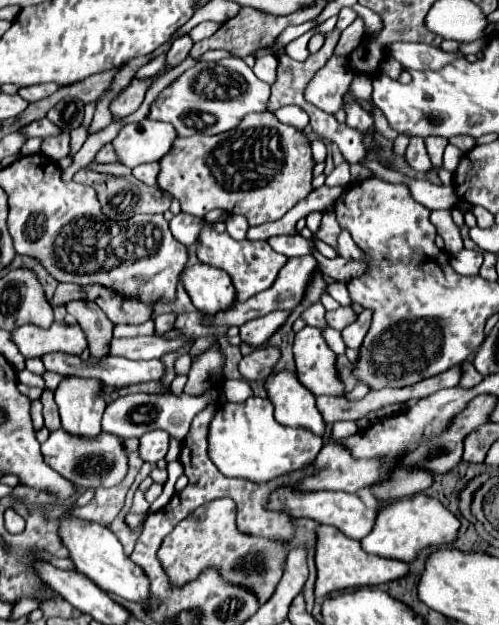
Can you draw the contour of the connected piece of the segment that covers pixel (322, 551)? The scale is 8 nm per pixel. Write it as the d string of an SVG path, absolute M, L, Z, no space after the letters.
M326 525L316 527L314 563L316 563L316 583L314 583L316 597L326 597L332 591L342 591L348 587L388 583L388 581L394 581L408 573L408 565L404 561L386 559L386 557L378 557L378 555L366 555L358 547L358 541L346 539L346 535L342 535L340 531L334 531L334 527L326 527Z

